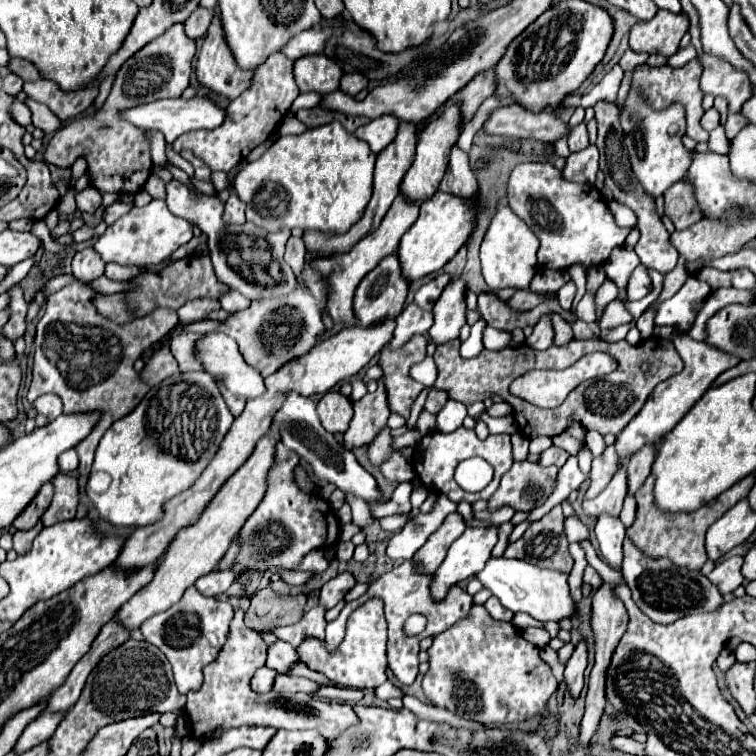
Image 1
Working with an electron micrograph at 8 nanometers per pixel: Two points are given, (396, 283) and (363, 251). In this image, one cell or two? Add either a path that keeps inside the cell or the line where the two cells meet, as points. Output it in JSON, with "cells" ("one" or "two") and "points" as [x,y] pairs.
{"cells":"two","points":[[357,323],[352,304],[359,283],[387,255],[396,252]]}

